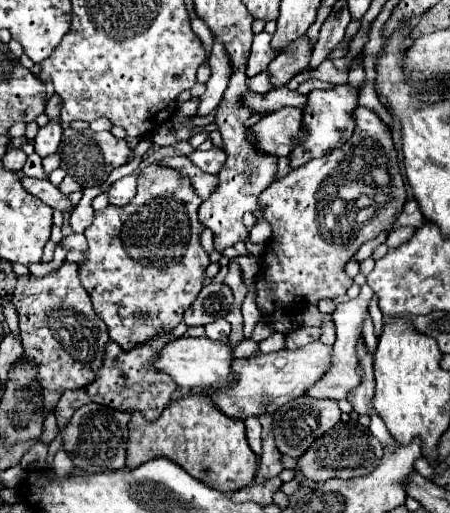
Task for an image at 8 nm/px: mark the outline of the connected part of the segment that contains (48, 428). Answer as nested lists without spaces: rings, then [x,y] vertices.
[[[49,411],[49,415],[45,417],[45,425],[43,425],[43,433],[41,433],[41,439],[45,441],[45,443],[51,443],[53,441],[53,437],[57,435],[57,423],[55,423],[55,415],[53,415],[53,411]]]

